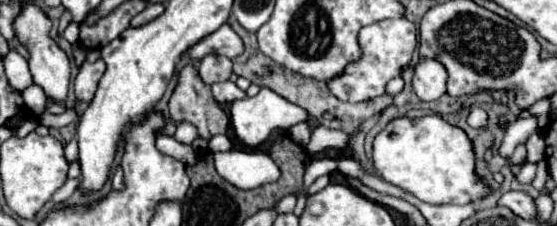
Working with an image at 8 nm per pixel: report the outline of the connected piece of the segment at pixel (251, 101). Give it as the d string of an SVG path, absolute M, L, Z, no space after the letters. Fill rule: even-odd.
M263 87L255 97L237 99L231 103L231 127L237 135L237 139L245 147L259 147L261 143L267 141L267 137L273 129L289 129L289 127L305 121L307 117L309 117L309 113L303 107L289 103L287 99L279 97L277 93L273 93L267 87Z

